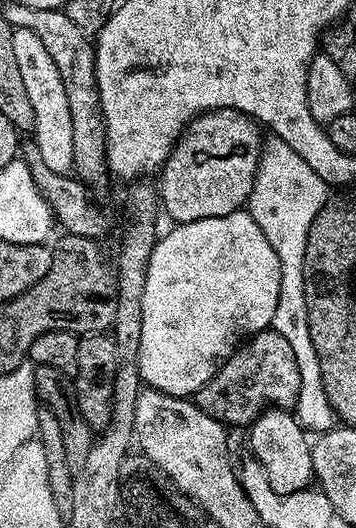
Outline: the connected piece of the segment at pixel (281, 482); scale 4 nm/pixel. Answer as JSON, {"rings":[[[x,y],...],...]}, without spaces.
{"rings":[[[266,408],[260,417],[250,426],[248,444],[252,447],[251,455],[262,466],[270,490],[280,496],[303,492],[313,483],[312,444],[310,436],[301,428],[299,420],[289,409]]]}

